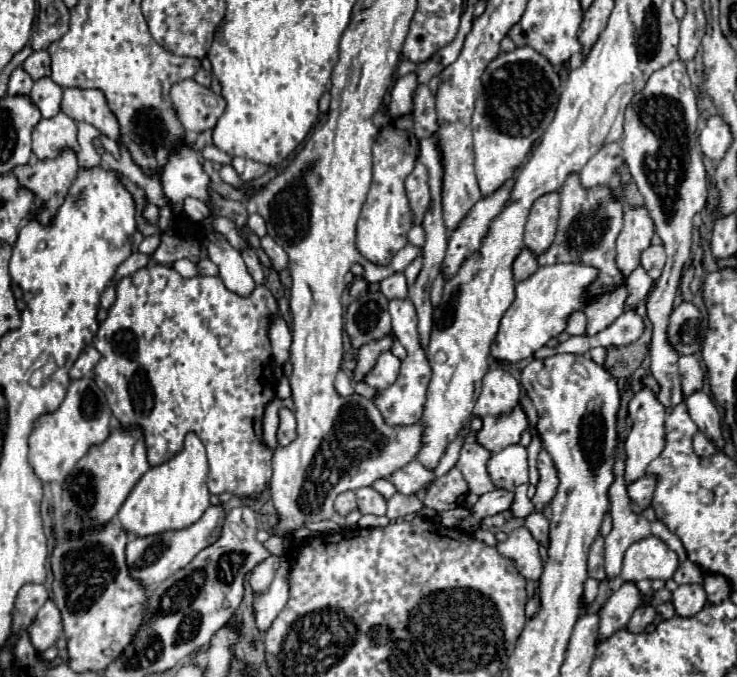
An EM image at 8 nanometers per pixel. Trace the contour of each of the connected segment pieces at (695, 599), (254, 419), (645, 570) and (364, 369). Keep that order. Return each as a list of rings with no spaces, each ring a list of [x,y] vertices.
[[[678,585],[678,589],[672,593],[676,613],[682,617],[692,617],[706,605],[706,591],[704,585]]]
[[[154,265],[154,267],[144,267],[138,269],[134,275],[124,277],[116,283],[116,301],[114,305],[108,309],[108,317],[100,323],[92,345],[100,351],[100,361],[94,367],[94,379],[98,383],[98,387],[106,393],[108,405],[114,413],[114,417],[124,425],[138,425],[144,431],[146,437],[146,449],[148,449],[148,461],[150,465],[160,465],[162,461],[168,461],[174,453],[178,453],[178,449],[182,449],[182,441],[186,437],[188,431],[194,431],[200,441],[206,447],[208,453],[208,465],[210,465],[210,473],[208,473],[208,487],[210,493],[220,495],[224,491],[230,491],[232,495],[246,495],[246,497],[258,497],[260,491],[264,491],[264,487],[270,481],[270,449],[266,447],[264,439],[262,439],[262,415],[266,405],[276,397],[276,379],[272,375],[272,351],[270,351],[270,339],[268,339],[268,325],[270,325],[270,315],[278,313],[278,305],[276,299],[272,297],[272,293],[264,287],[258,285],[250,297],[238,297],[236,293],[228,291],[226,285],[222,283],[220,277],[190,277],[184,279],[180,277],[174,267],[168,265]]]
[[[648,537],[630,545],[624,555],[624,565],[620,577],[624,581],[642,581],[642,579],[662,579],[668,581],[680,561],[674,551],[666,547],[658,537]]]
[[[386,335],[386,337],[382,337],[382,339],[378,339],[378,341],[372,341],[372,343],[366,343],[366,345],[360,347],[358,367],[354,369],[354,375],[356,375],[358,381],[362,381],[364,375],[376,365],[376,359],[378,359],[378,355],[380,355],[382,351],[390,351],[392,343],[394,343],[394,337],[392,337],[392,335]]]

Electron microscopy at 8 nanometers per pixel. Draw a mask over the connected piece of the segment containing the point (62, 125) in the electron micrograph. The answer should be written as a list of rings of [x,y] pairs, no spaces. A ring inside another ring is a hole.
[[[62,111],[56,117],[40,119],[40,123],[32,131],[32,151],[36,153],[38,159],[56,157],[58,149],[64,149],[66,145],[78,151],[76,133],[78,133],[76,121]]]

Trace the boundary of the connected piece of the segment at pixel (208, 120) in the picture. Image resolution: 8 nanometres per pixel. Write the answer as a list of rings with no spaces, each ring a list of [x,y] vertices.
[[[184,79],[170,89],[172,105],[186,133],[202,133],[214,129],[218,117],[222,115],[226,101],[212,89],[198,85],[194,79]]]

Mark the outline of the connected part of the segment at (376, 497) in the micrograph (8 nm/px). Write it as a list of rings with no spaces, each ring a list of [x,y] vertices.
[[[362,487],[356,491],[358,497],[358,509],[360,513],[372,513],[372,515],[384,515],[386,513],[386,499],[374,489],[374,487]]]

